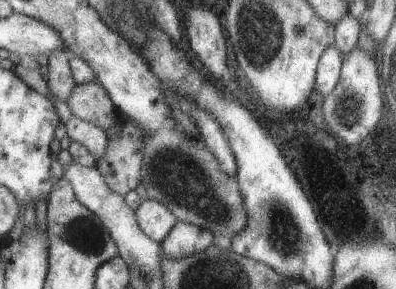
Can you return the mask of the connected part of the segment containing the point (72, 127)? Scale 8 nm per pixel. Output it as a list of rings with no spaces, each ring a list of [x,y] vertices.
[[[73,115],[70,118],[66,118],[66,120],[62,120],[61,123],[64,125],[66,137],[70,141],[82,144],[95,160],[102,158],[107,140],[103,130],[96,128],[91,122],[84,122],[84,120]]]

